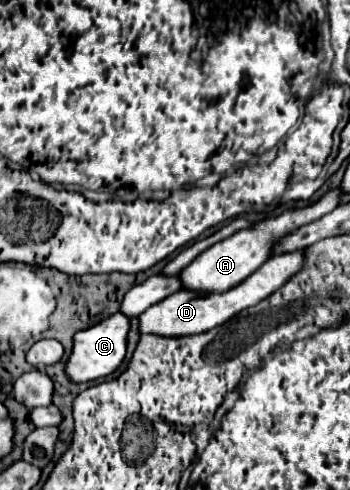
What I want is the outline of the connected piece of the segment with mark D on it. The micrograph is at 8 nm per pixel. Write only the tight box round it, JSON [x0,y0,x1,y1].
[139,250,303,338]

